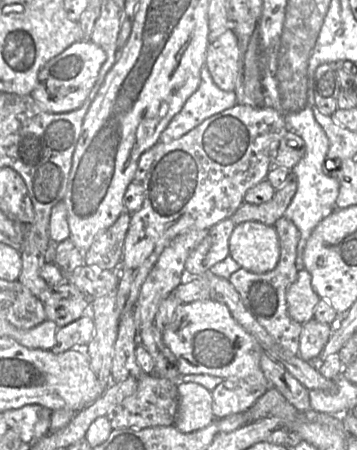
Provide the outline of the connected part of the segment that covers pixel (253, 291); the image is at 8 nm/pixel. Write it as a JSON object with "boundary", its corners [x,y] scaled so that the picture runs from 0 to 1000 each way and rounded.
{"boundary":[[[796,480],[782,484],[765,502],[784,544],[784,571],[776,591],[742,607],[709,607],[675,593],[639,622],[667,649],[689,687],[759,749],[796,778],[838,789],[846,722],[815,709],[807,698],[804,647],[829,624],[838,604],[829,598],[829,558],[840,518],[826,498]]]}

